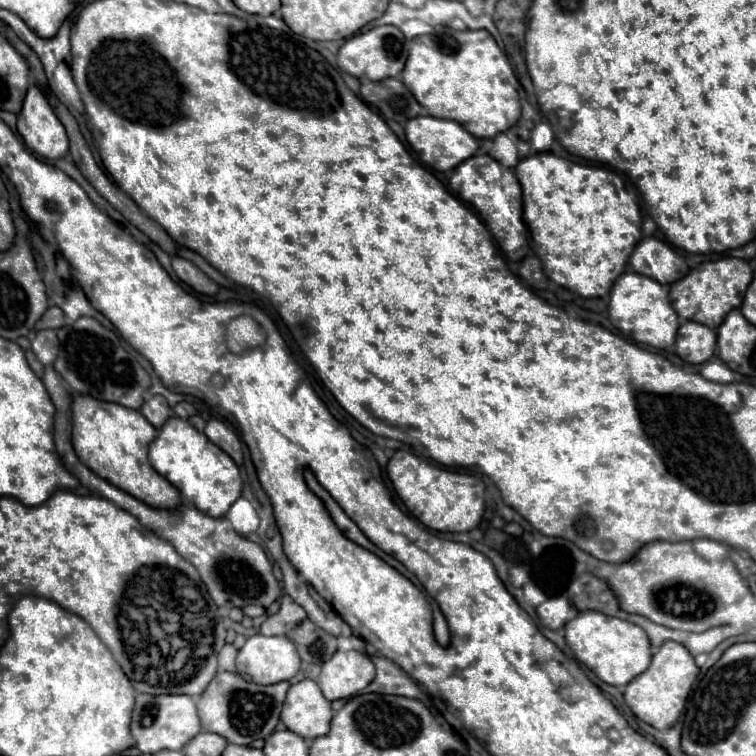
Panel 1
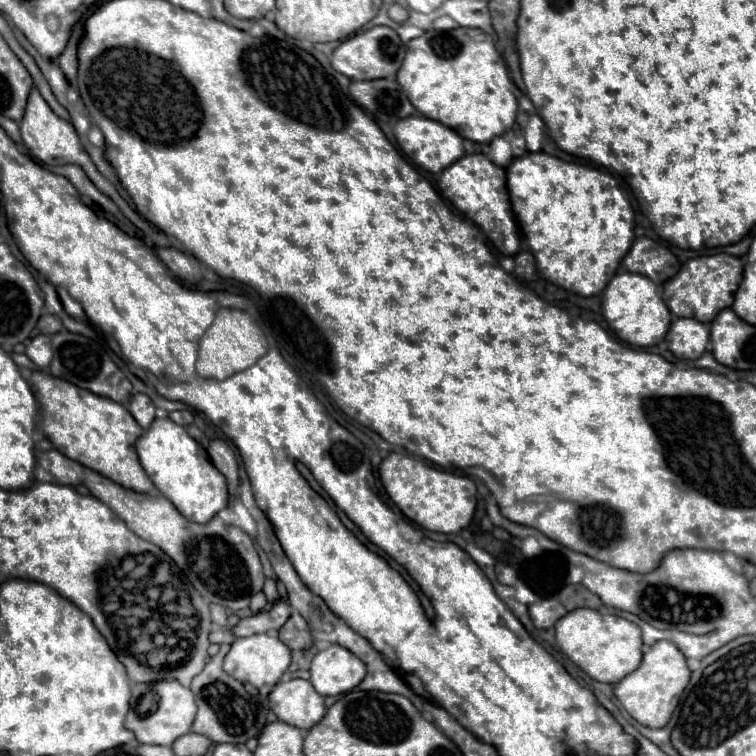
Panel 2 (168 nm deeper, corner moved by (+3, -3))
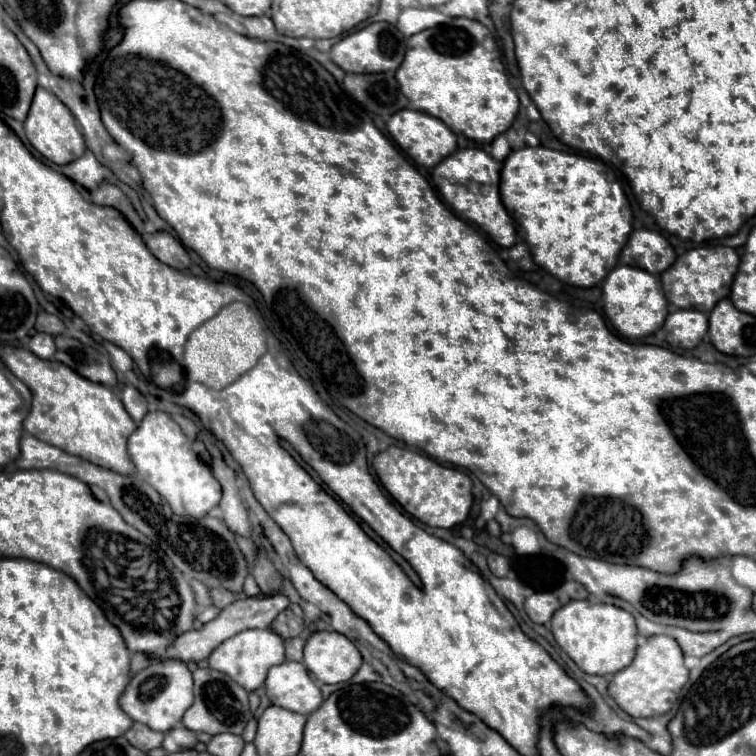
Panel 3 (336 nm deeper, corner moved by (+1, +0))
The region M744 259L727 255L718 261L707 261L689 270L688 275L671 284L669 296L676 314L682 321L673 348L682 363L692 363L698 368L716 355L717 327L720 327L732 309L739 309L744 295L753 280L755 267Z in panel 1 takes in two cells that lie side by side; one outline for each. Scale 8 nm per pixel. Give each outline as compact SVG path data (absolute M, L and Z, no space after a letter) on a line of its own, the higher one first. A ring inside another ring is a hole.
M727 255L689 270L688 275L671 284L669 296L681 321L690 320L717 330L732 309L739 309L753 280L755 267L744 259Z
M682 321L673 348L682 363L692 363L698 368L716 355L717 332L696 321Z

